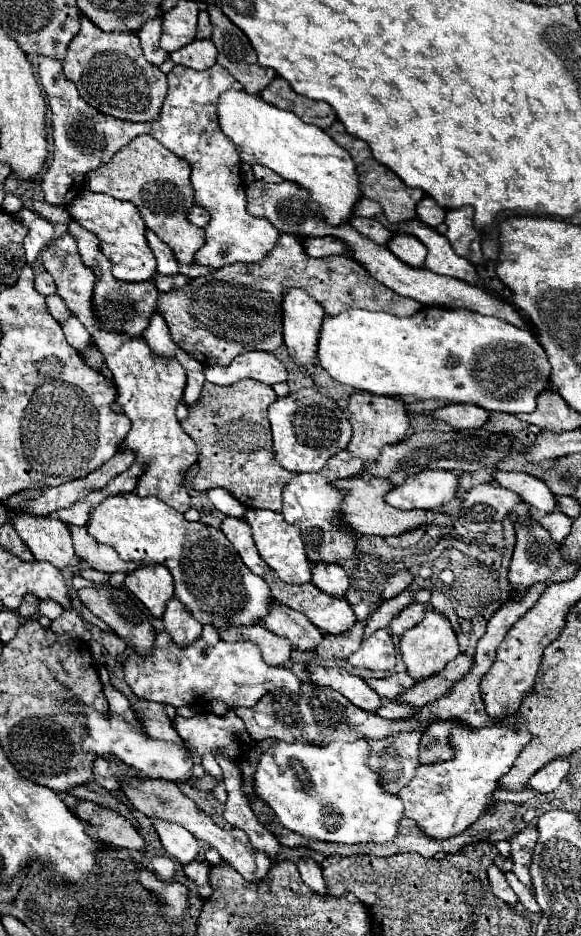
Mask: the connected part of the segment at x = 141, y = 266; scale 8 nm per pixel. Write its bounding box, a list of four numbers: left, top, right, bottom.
[69,191,155,281]

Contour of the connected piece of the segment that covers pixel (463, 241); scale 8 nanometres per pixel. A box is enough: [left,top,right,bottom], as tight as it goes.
[445,207,483,265]

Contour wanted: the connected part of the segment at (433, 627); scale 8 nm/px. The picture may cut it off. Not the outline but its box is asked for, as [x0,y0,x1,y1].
[401,609,461,681]

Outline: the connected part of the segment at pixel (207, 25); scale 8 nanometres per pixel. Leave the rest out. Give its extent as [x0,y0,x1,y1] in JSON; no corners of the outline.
[197,7,211,39]

